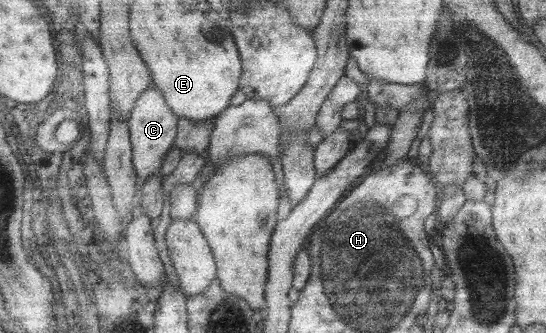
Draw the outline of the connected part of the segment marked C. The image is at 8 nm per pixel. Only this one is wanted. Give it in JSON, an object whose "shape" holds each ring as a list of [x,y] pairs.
{"shape":[[[147,86],[139,97],[133,102],[133,108],[127,118],[128,140],[130,141],[130,160],[132,169],[136,174],[136,182],[140,185],[149,177],[160,177],[160,164],[165,158],[165,152],[174,147],[177,117],[155,87]]]}

